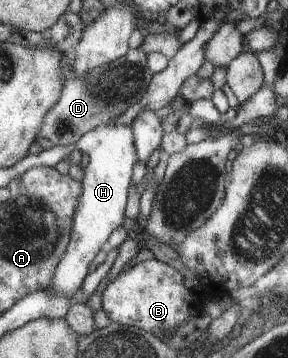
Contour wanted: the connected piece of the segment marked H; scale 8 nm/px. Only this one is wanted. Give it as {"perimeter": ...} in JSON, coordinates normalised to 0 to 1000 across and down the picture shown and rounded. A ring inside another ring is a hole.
{"perimeter":[[[344,349],[285,374],[257,402],[302,430],[306,458],[288,469],[278,503],[285,539],[247,628],[243,676],[188,763],[188,782],[167,799],[212,827],[247,827],[274,810],[288,777],[319,751],[330,709],[368,687],[378,654],[424,626],[434,553],[451,536],[455,475],[479,447],[455,352]]]}

